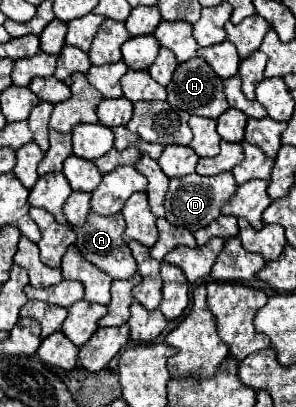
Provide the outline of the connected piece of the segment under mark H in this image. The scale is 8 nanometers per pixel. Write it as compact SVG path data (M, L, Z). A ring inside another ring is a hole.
M195 56L177 66L173 80L167 84L167 102L173 108L189 112L191 116L207 116L207 118L219 118L229 108L223 94L223 80L217 78L217 74L213 74L213 68L201 56Z

